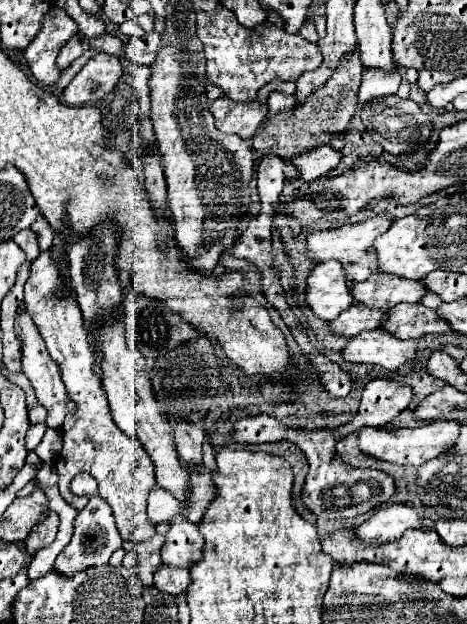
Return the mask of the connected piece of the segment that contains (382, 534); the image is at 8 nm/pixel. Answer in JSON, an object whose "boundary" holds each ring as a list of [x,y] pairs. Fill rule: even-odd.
{"boundary":[[[393,504],[375,510],[361,526],[353,532],[365,546],[381,546],[399,540],[405,530],[421,528],[423,522],[419,512],[407,504]]]}

